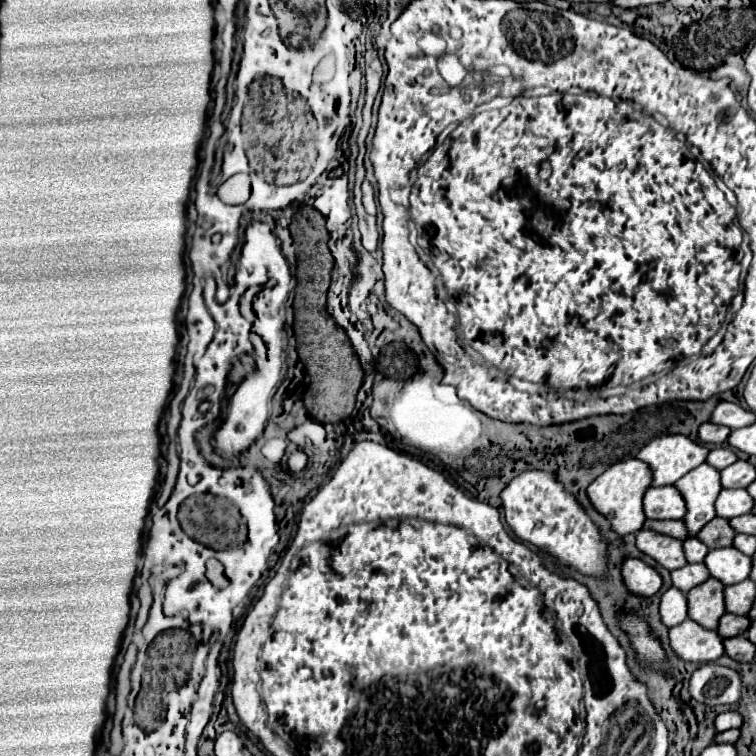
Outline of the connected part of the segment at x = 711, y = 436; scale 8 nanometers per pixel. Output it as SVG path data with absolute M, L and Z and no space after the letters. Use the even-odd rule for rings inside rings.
M705 422L705 424L699 426L699 434L697 434L697 436L699 436L699 440L705 442L705 444L721 444L721 442L727 440L729 434L731 434L729 428Z

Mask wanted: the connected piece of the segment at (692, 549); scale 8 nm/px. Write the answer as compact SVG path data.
M687 538L683 542L683 550L685 550L687 562L691 562L691 564L703 562L703 556L709 552L709 548L701 540L697 540L697 538Z

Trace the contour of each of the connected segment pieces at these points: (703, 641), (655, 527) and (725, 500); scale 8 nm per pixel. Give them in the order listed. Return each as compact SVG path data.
M689 618L669 628L669 642L673 652L685 662L715 662L725 652L717 632L701 628Z
M645 520L643 528L645 528L645 530L659 532L659 534L673 536L673 538L681 538L681 540L687 538L687 532L685 532L685 524L683 524L683 520Z
M743 488L721 490L717 500L715 500L715 512L717 512L717 516L729 520L729 518L735 518L735 516L751 512L753 504L755 504L753 498Z

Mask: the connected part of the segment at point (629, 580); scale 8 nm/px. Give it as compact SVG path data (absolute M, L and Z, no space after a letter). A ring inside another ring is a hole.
M625 560L621 566L623 584L631 594L653 596L661 588L661 576L643 560Z

